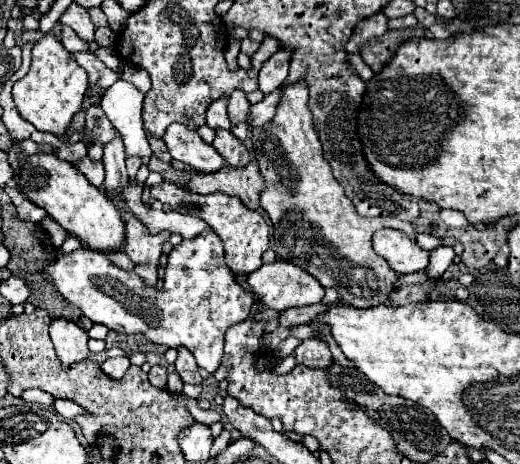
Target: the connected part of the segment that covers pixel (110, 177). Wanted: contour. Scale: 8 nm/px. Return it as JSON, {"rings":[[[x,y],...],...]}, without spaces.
{"rings":[[[115,130],[115,140],[109,142],[105,146],[105,154],[103,154],[103,164],[105,164],[105,188],[109,188],[111,192],[117,192],[121,186],[125,186],[125,178],[127,170],[125,170],[125,148],[123,148],[123,140],[119,136],[119,132]]]}

